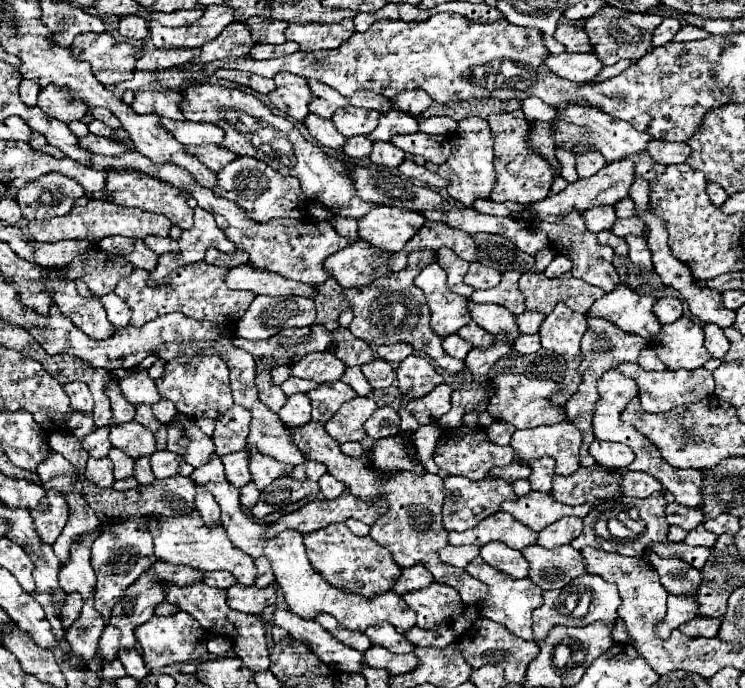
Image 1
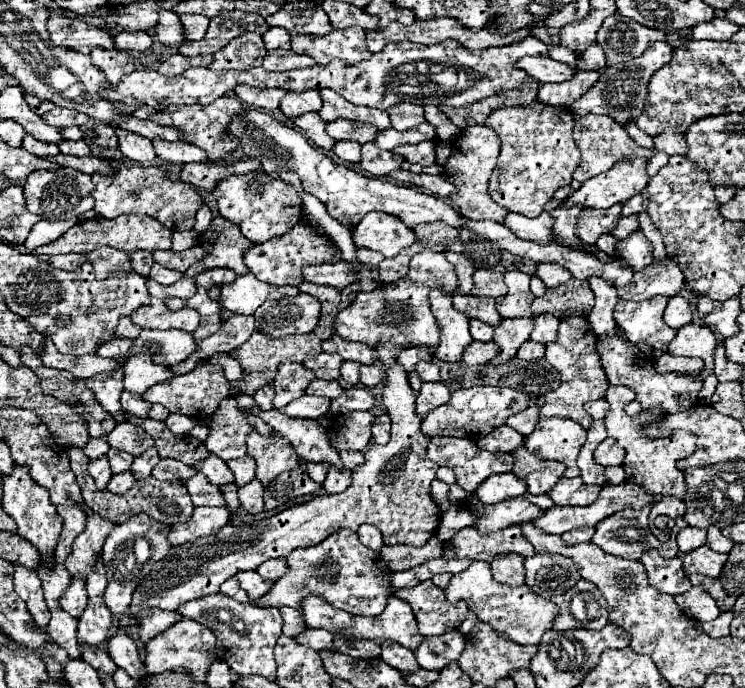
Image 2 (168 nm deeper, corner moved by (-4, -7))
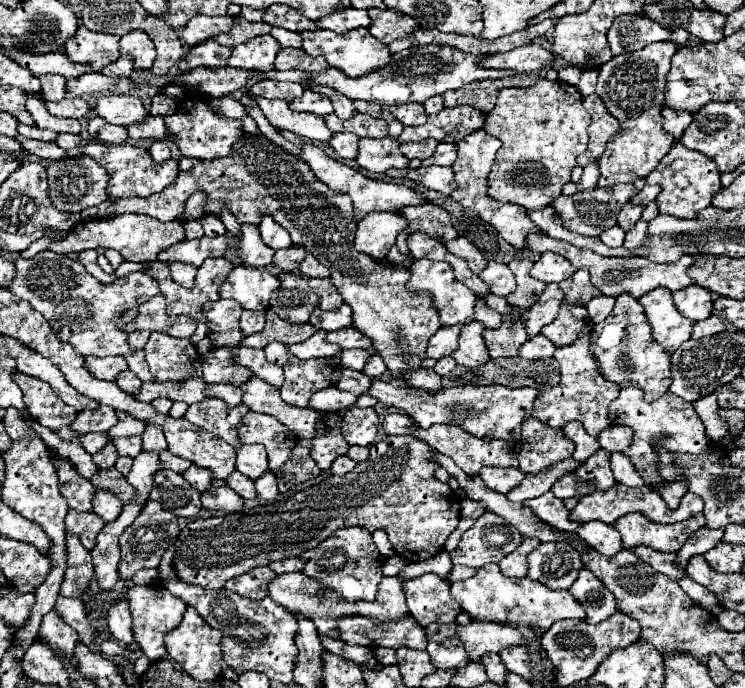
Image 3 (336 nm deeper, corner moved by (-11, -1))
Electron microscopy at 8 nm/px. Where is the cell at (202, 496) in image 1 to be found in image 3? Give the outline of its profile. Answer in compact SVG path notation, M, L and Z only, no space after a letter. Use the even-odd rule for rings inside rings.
M190 466L182 476L184 476L200 494L208 492L208 490L212 488L212 484L214 484L214 476L212 476L212 472L210 472L208 468Z

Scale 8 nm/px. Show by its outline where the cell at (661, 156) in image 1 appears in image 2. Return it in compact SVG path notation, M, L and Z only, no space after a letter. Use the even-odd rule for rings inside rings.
M665 130L665 134L659 134L657 138L653 138L653 142L655 142L655 150L663 150L669 156L687 152L685 136L679 130Z

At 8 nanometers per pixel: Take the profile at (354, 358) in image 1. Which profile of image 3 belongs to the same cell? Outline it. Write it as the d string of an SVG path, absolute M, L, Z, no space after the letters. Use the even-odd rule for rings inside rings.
M342 328L336 332L328 332L326 340L332 344L338 344L342 350L344 348L364 348L364 350L372 348L372 340L368 340L356 328Z

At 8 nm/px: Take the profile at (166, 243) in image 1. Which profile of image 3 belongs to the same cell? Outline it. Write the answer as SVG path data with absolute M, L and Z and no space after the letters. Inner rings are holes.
M202 236L198 240L184 240L180 244L174 244L172 248L166 248L164 252L160 252L158 260L168 262L168 264L170 262L184 262L184 264L200 266L208 258L224 256L226 248L228 248L226 236L216 236L216 238Z

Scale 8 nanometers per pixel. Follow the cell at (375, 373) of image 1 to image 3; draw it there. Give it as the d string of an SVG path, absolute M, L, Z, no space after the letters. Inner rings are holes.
M374 354L374 356L370 356L370 360L366 362L366 366L364 366L362 372L366 376L370 376L370 378L380 378L386 372L386 364L382 362L382 358L378 354Z

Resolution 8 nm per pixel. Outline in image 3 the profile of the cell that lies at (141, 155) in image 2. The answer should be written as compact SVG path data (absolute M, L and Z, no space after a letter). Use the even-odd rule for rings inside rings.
M162 140L150 142L150 144L146 146L146 150L150 152L150 156L152 156L154 162L164 162L164 160L170 158L170 148L168 148L168 144L162 142Z

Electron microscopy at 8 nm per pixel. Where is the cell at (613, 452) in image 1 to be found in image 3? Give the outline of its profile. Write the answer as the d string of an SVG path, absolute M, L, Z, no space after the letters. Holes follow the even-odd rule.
M608 426L600 436L598 442L606 452L626 452L632 444L632 428L628 426Z

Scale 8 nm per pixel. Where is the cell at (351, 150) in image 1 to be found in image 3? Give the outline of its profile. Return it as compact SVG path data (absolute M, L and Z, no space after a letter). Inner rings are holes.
M334 134L332 136L332 140L328 142L334 150L336 150L336 154L340 156L340 158L356 158L358 156L358 136L352 136L352 134Z

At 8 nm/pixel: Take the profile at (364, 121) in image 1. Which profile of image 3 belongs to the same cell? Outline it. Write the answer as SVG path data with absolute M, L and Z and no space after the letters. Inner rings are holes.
M330 114L324 120L332 132L352 132L360 138L384 138L384 136L388 136L388 124L380 118L370 116L370 114L356 114L350 120L340 120L336 114Z

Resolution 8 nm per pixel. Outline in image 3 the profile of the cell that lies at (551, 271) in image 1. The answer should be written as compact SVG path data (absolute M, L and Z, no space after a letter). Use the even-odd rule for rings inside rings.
M544 252L542 258L532 266L532 276L542 280L542 282L556 282L560 284L562 280L570 278L574 272L576 272L576 266L566 260L564 256L560 254L554 254L554 252Z

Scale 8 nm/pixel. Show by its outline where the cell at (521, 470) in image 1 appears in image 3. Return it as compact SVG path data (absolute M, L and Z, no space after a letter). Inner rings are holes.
M482 468L480 478L484 480L484 484L500 494L508 494L512 488L520 486L524 480L524 474L518 468Z

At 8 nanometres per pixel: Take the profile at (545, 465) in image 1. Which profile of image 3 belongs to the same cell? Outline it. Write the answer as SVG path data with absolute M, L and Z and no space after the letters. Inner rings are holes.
M534 416L524 418L520 432L518 468L524 474L538 474L552 464L570 458L574 444L566 440L558 428L548 428Z

